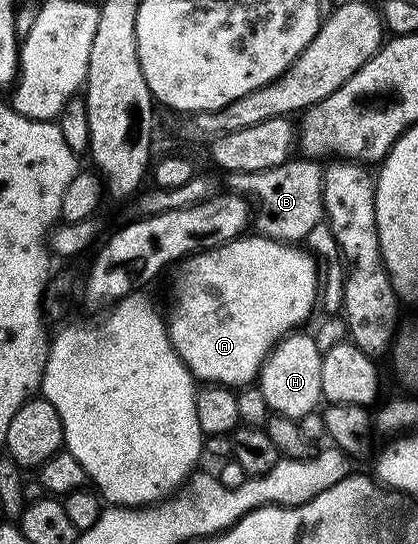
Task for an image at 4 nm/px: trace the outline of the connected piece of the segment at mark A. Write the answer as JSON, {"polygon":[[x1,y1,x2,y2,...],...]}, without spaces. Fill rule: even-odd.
{"polygon":[[242,235,214,249,202,249,176,266,173,310,167,313,167,328,175,351,198,382,230,387,256,382,261,365,277,342,304,326,301,324,312,315,319,302,319,261,308,248,260,235,249,236]]}

